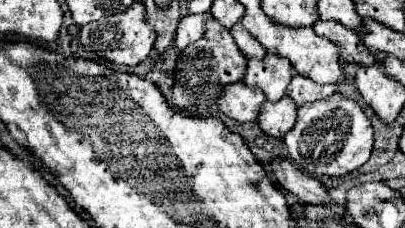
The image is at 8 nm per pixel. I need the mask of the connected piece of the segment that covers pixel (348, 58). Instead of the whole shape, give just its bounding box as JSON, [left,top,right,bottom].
[313,20,379,66]

